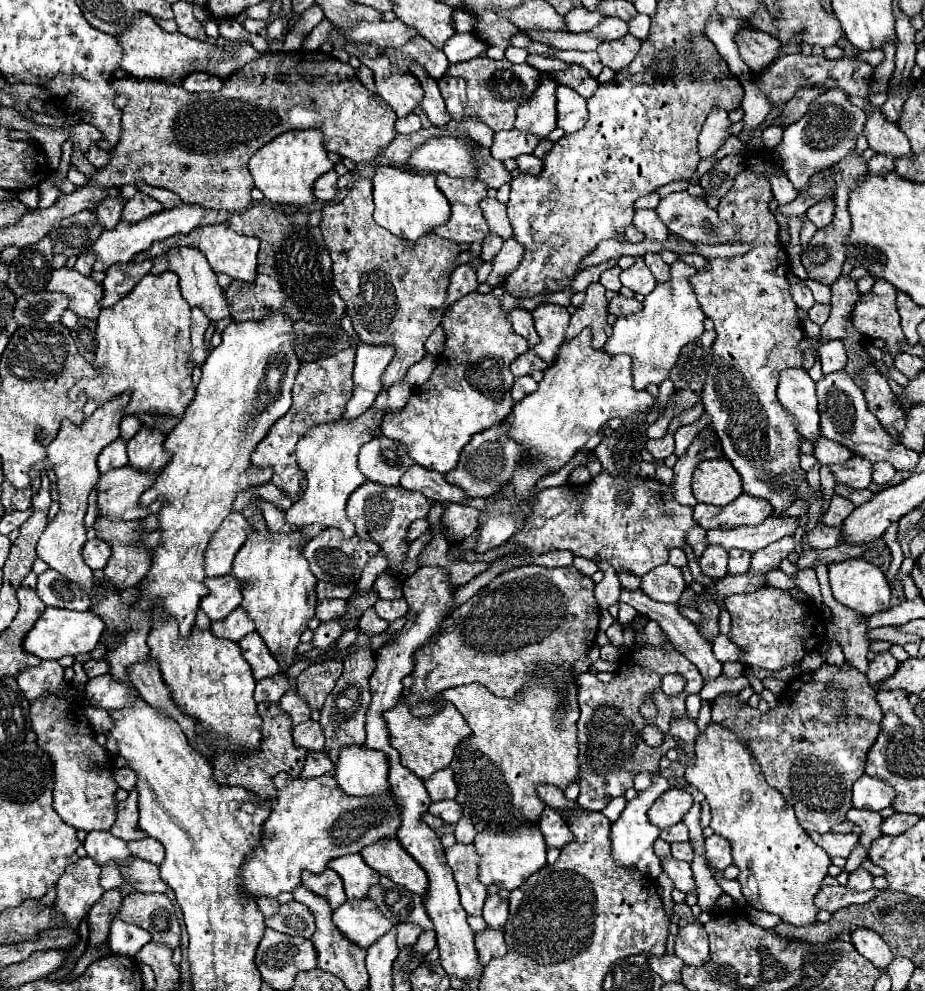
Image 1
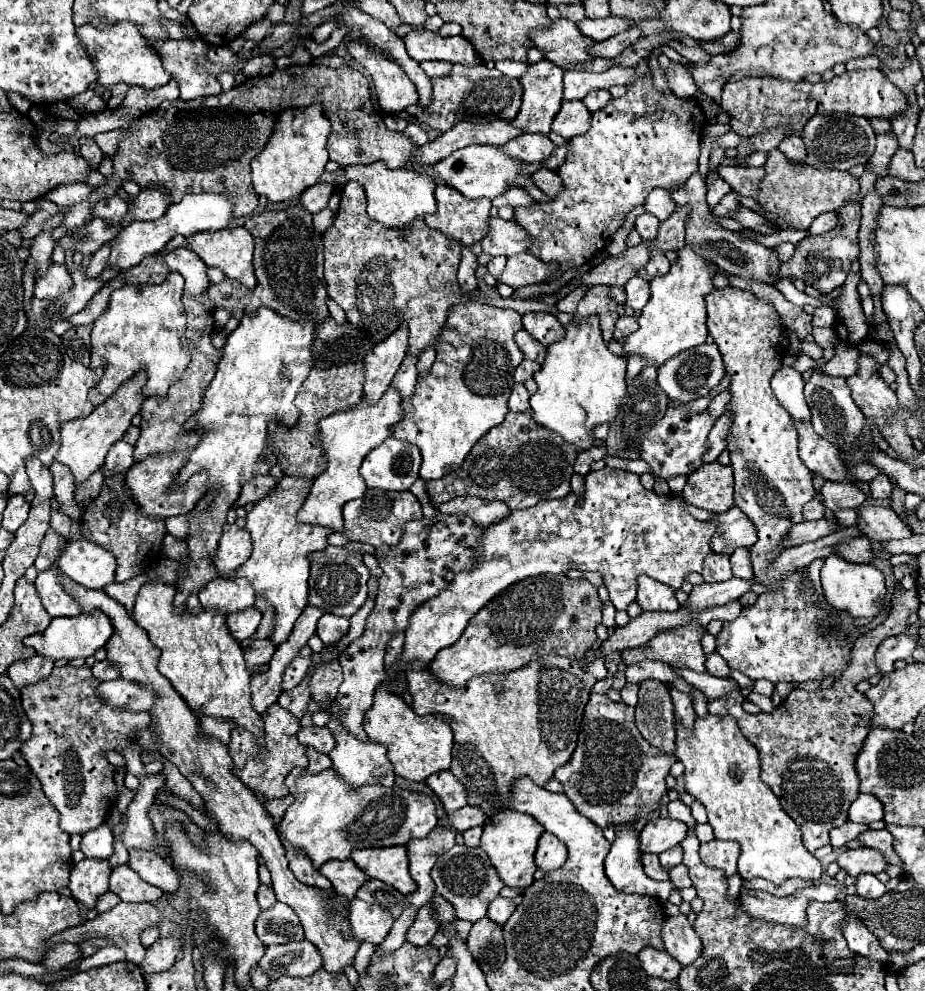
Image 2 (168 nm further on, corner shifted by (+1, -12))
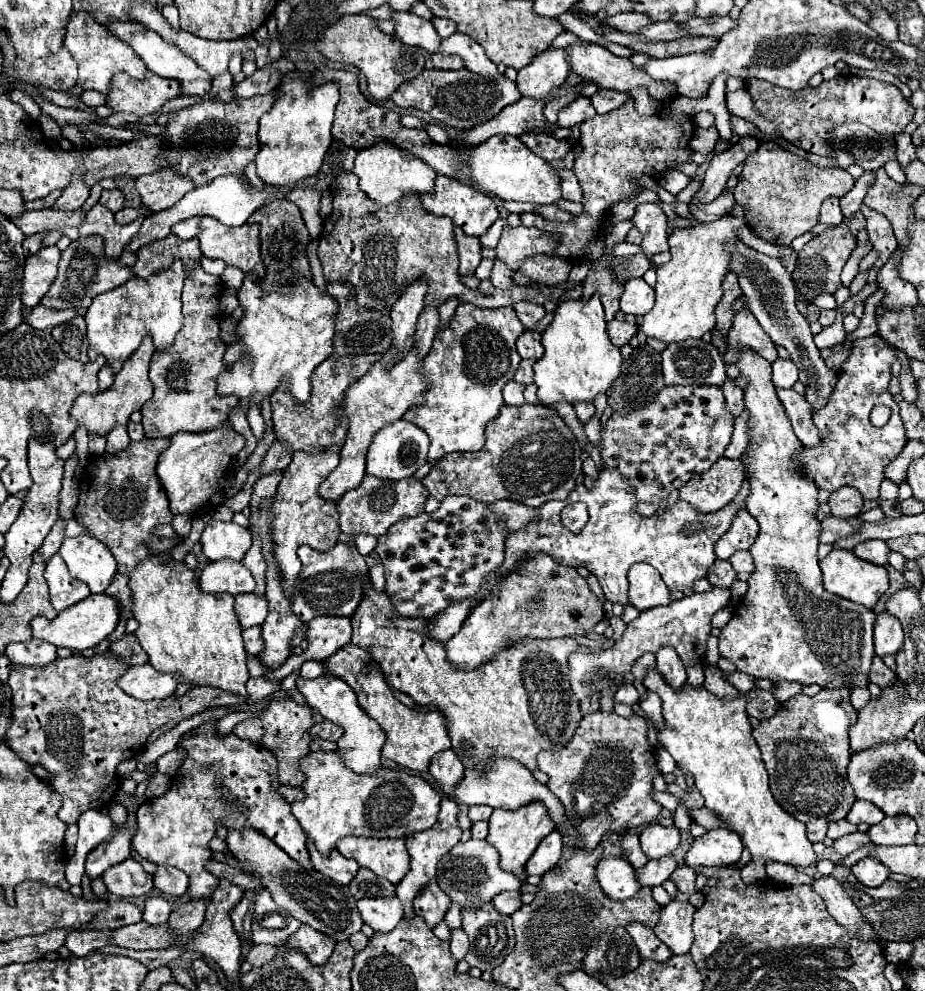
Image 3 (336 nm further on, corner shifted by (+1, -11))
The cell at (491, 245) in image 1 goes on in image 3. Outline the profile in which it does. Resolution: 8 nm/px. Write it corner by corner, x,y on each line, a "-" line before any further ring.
495,259
495,267
493,267
493,273
491,273
491,283
497,289
509,289
509,287
513,287
513,271
509,271
507,265
501,263
499,259

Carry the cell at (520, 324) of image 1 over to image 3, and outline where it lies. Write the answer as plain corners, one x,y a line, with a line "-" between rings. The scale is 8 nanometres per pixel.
525,331
525,333
517,339
517,353
519,353
523,359
541,359
541,355
543,355
541,335
539,335
539,333

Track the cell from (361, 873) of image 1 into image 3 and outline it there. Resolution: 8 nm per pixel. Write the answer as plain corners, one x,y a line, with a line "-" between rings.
307,839
307,849
309,849
309,855
311,855
311,863
317,871
321,871
323,875
331,877
333,881
341,883
341,885
349,885
349,881
355,877
359,865
353,861
353,859
345,859
339,851
331,851
329,857
323,857
315,847
313,847
313,841

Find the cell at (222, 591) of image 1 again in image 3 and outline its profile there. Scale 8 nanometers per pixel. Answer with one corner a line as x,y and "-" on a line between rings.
211,561
199,575
199,585
205,593
229,593
241,595
255,591
255,579
251,571
239,561

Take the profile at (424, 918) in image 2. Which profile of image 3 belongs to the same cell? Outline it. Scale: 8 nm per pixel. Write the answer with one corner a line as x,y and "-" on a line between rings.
431,879
421,893
413,899
415,913
427,921
429,927
435,927
439,921
443,921
443,915
447,913
451,905
451,899
437,887
437,879

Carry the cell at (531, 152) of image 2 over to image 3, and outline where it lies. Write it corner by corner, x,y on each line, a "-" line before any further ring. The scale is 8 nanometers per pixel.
547,133
539,135
521,135
521,141
539,157
553,161
553,159
563,159
571,151
571,143
567,139
557,139

